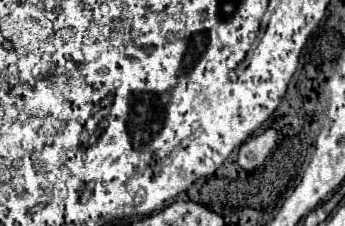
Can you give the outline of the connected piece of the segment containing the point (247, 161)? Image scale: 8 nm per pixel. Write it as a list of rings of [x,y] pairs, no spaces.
[[[269,128],[261,134],[255,135],[255,132],[239,146],[239,156],[237,162],[245,170],[255,170],[257,166],[263,164],[263,160],[269,156],[277,147],[278,133]]]

